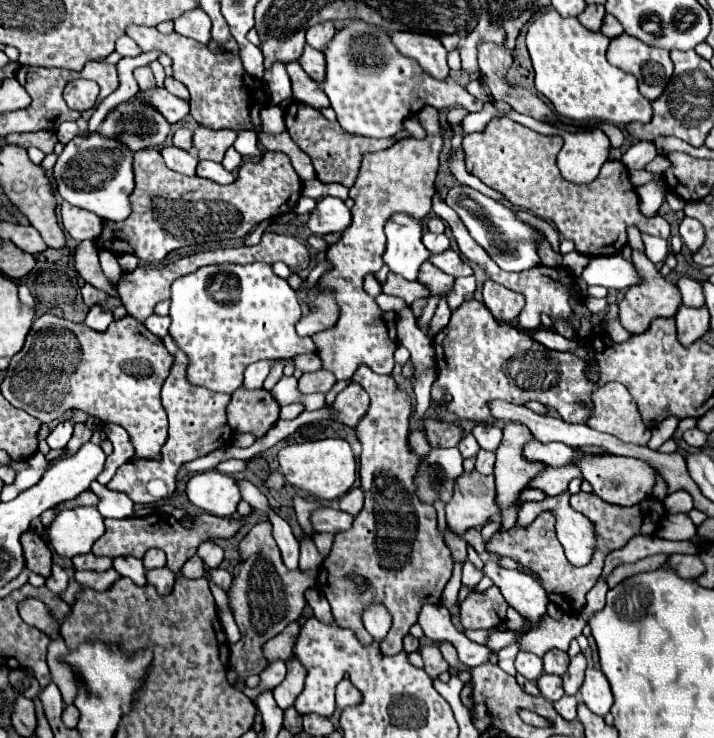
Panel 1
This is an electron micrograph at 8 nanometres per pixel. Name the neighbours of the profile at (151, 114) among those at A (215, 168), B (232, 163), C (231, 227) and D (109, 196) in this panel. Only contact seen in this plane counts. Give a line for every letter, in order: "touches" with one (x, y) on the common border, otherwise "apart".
A: apart
B: apart
C: touches (146, 148)
D: touches (117, 140)

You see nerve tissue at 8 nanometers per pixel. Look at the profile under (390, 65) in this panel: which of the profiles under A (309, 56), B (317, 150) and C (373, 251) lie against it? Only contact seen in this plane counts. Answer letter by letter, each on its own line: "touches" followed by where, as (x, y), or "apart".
A: touches (326, 67)
B: touches (360, 135)
C: touches (426, 106)

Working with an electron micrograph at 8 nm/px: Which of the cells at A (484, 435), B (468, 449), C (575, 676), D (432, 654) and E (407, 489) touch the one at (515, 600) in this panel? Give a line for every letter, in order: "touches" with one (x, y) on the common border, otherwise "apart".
A: apart
B: apart
C: apart
D: apart
E: apart

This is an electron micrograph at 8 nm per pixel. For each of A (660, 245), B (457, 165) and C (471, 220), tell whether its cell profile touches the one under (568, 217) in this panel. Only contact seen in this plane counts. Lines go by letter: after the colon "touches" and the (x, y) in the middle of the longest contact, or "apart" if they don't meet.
A: touches (654, 236)
B: touches (468, 172)
C: touches (509, 205)

